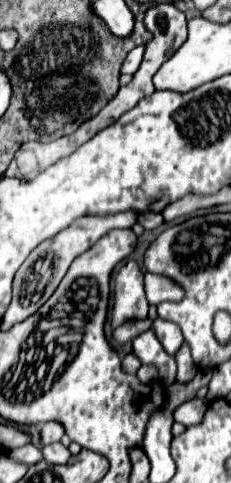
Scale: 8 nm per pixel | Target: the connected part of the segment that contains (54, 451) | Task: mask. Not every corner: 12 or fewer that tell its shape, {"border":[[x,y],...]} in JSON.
{"border":[[61,442],[43,446],[43,458],[51,464],[67,464],[71,458]]}

